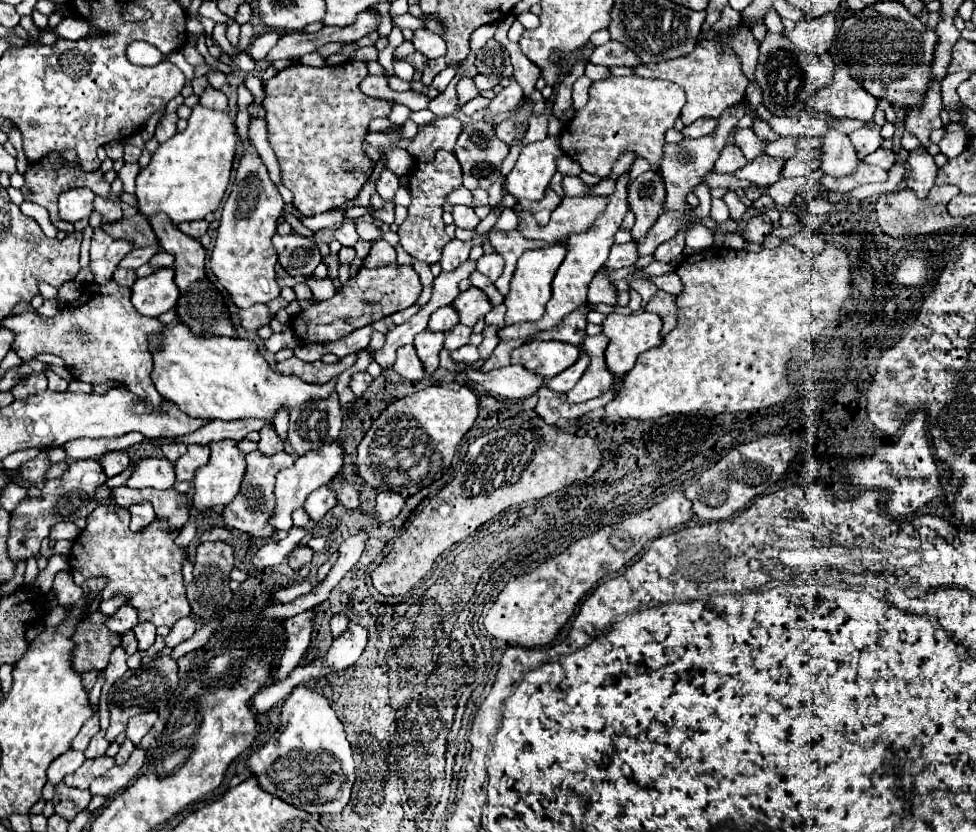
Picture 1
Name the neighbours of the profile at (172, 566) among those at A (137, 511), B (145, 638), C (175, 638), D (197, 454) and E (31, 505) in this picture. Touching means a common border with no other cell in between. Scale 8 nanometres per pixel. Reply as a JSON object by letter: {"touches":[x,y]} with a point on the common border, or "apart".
{"A":{"touches":[130,521]},"B":{"touches":[149,621]},"C":{"touches":[179,619]},"D":"apart","E":{"touches":[92,511]}}

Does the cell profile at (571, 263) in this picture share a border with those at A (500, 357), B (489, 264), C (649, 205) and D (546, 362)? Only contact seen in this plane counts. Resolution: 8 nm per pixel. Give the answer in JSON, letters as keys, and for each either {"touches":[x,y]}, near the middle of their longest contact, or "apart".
{"A":{"touches":[513,339]},"B":"apart","C":{"touches":[627,198]},"D":{"touches":[531,341]}}

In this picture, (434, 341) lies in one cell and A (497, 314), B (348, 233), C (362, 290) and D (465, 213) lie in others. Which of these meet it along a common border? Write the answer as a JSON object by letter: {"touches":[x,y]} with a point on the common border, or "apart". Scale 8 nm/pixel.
{"A":"apart","B":"apart","C":"apart","D":"apart"}

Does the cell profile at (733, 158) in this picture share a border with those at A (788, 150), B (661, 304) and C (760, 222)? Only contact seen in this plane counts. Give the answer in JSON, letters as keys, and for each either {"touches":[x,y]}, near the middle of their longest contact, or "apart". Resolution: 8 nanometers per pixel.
{"A":"apart","B":"apart","C":"apart"}

